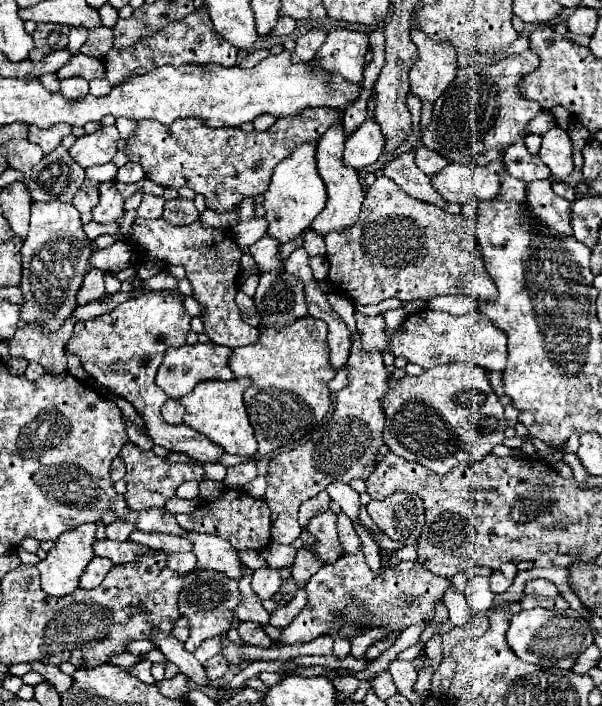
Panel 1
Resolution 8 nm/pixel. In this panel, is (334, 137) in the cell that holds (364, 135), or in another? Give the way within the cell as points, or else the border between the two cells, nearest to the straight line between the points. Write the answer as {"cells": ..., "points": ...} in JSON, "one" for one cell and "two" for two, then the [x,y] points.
{"cells":"two","points":[[345,138],[345,149],[343,152],[344,165],[346,167],[351,167],[354,171],[358,172]]}

